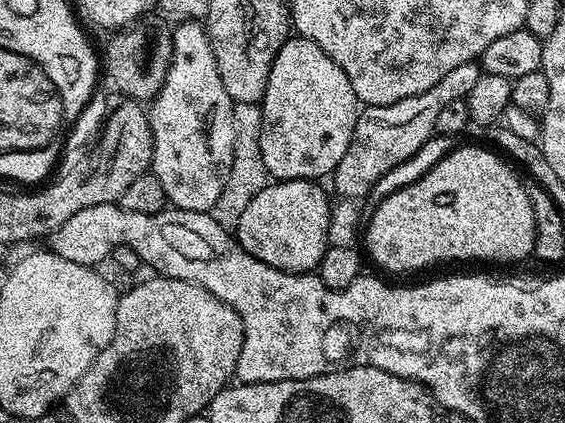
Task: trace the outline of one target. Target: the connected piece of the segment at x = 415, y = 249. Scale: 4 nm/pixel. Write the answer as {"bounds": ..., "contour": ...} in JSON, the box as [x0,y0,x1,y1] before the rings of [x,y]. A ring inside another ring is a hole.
{"bounds":[366,144,535,273],"contour":[[[460,144],[452,153],[445,155],[441,163],[421,175],[421,179],[386,197],[366,222],[366,256],[371,256],[381,268],[391,273],[411,273],[414,269],[439,265],[442,261],[523,261],[530,258],[535,251],[535,224],[523,177],[515,174],[498,152],[487,149]]]}

